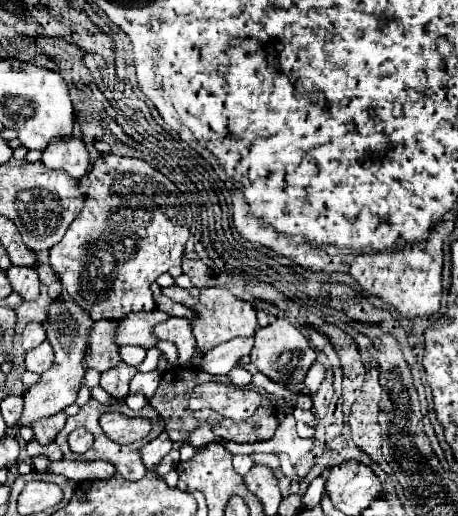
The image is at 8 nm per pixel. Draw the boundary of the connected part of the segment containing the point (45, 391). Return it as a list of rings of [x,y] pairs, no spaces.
[[[55,299],[53,305],[49,307],[49,317],[47,317],[47,341],[51,343],[55,351],[55,361],[53,365],[41,375],[41,379],[29,387],[25,393],[25,407],[23,415],[17,425],[31,425],[41,417],[55,415],[63,411],[67,405],[75,403],[77,391],[81,389],[81,381],[85,377],[85,357],[87,357],[87,345],[91,345],[91,329],[93,329],[93,319],[83,311],[75,301],[71,299]]]

